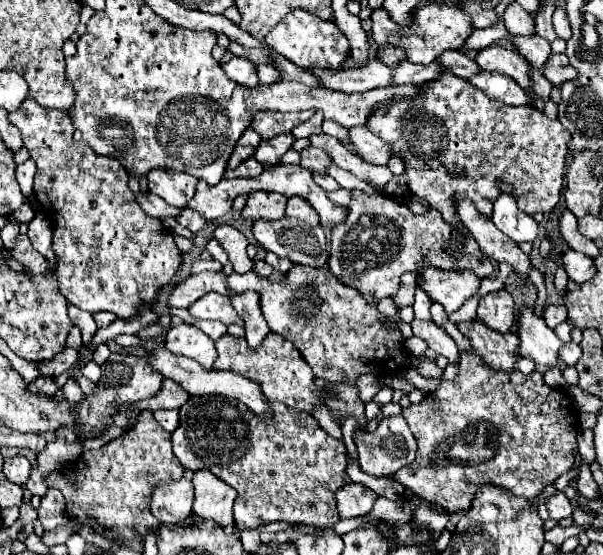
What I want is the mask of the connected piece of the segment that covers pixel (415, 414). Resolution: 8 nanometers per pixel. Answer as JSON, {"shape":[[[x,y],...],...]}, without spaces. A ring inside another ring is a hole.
{"shape":[[[432,302],[430,307],[434,323],[456,341],[460,351],[462,369],[452,381],[442,381],[434,393],[428,393],[420,405],[410,405],[402,411],[404,419],[408,421],[414,435],[422,435],[422,445],[418,445],[416,459],[402,467],[392,479],[400,481],[408,487],[414,495],[438,501],[438,505],[450,511],[466,511],[478,489],[482,485],[492,485],[510,491],[516,497],[532,499],[536,497],[546,485],[554,483],[560,475],[568,473],[574,465],[574,451],[576,451],[576,431],[578,423],[572,415],[572,399],[566,389],[552,389],[544,383],[540,373],[502,373],[494,371],[484,365],[484,361],[474,353],[470,341],[462,337],[456,324],[449,321],[443,306]]]}

